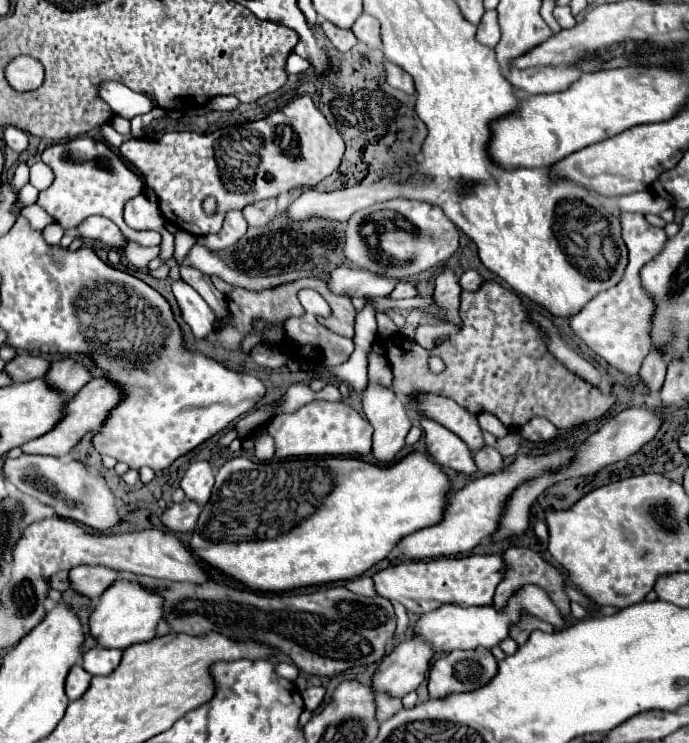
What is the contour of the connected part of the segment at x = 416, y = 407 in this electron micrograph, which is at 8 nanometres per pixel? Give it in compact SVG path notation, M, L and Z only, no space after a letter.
M427 393L419 403L411 405L411 411L415 415L425 413L427 417L445 425L449 431L459 435L471 451L477 451L485 445L483 435L481 435L481 427L477 423L477 415L467 413L467 409L463 409L459 403L455 403L449 397Z

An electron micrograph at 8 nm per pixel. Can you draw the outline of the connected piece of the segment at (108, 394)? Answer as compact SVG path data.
M95 377L91 379L81 391L75 393L75 397L69 399L71 403L67 405L67 417L63 421L59 421L55 425L55 429L51 429L49 433L45 433L43 437L25 443L21 449L23 453L33 453L33 455L55 455L55 457L65 457L81 439L83 435L87 435L89 431L97 431L109 417L111 409L115 409L115 405L119 405L119 401L123 401L123 391L119 389L117 383L113 383L107 377Z

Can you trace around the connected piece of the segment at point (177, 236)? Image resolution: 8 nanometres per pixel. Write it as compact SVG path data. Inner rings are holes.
M179 230L174 234L174 257L177 265L181 267L187 259L190 248L197 242L197 237L186 231Z

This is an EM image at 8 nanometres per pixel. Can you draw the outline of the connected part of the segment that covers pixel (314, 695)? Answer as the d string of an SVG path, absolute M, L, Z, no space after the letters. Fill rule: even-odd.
M307 687L301 693L301 697L305 701L305 709L309 709L309 711L317 709L321 705L321 701L323 701L323 695L325 695L325 689L323 687Z

